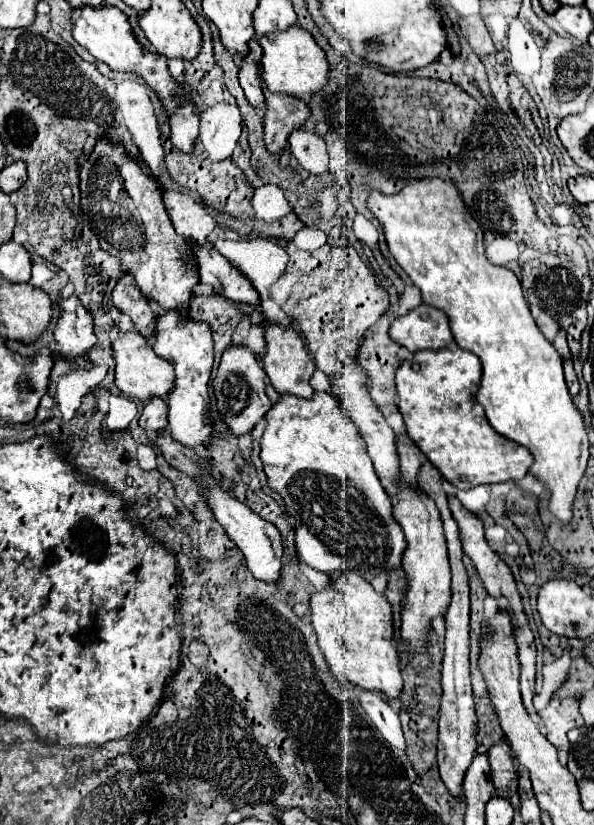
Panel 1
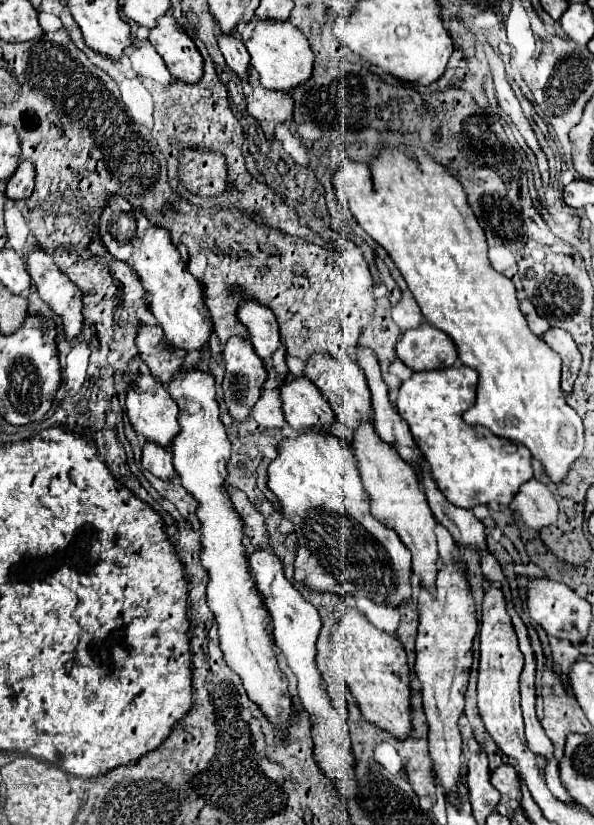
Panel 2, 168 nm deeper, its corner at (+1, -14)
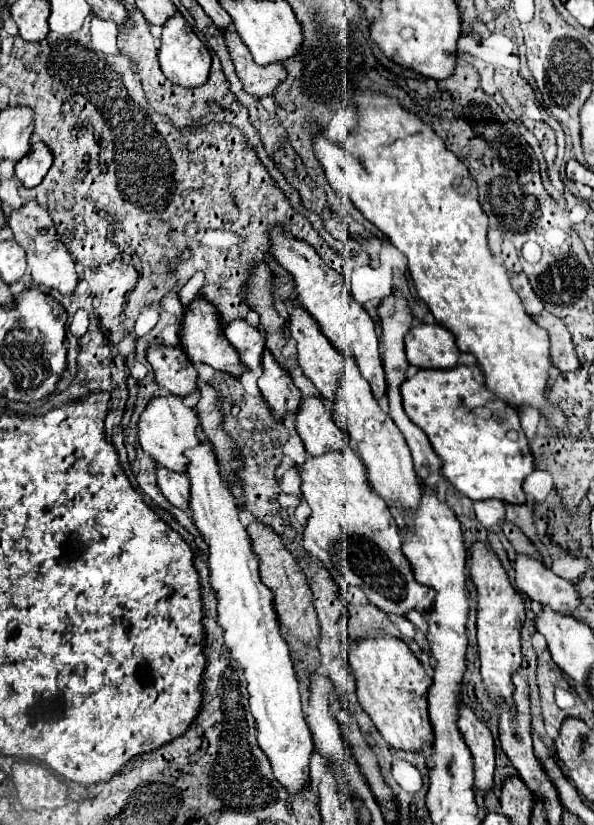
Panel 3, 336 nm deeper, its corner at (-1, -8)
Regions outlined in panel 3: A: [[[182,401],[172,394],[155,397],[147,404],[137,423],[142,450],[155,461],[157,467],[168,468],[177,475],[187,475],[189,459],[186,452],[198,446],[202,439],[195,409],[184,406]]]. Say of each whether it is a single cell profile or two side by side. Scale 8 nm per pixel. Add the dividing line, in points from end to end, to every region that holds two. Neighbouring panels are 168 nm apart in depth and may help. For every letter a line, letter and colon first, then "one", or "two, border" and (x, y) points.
A: one

